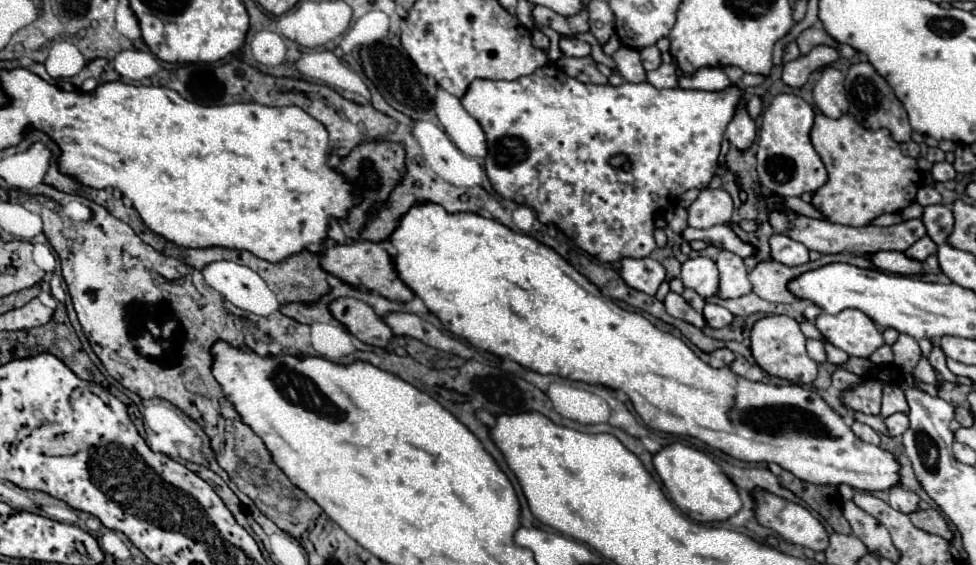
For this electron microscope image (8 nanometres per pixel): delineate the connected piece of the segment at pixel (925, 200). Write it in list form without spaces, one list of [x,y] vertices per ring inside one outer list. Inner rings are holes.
[[[924,185],[918,189],[918,195],[916,195],[916,201],[926,207],[926,205],[938,205],[942,203],[942,195],[932,187],[932,185]]]

